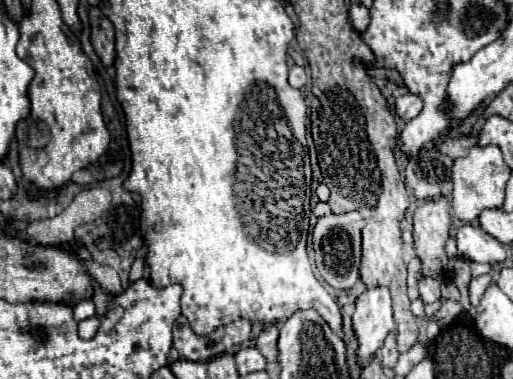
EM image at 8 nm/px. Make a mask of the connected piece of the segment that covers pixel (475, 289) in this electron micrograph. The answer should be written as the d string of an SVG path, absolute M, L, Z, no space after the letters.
M484 274L484 276L478 276L478 278L472 278L470 282L470 302L472 306L476 306L482 298L482 294L486 292L486 288L492 284L492 276L490 274Z

